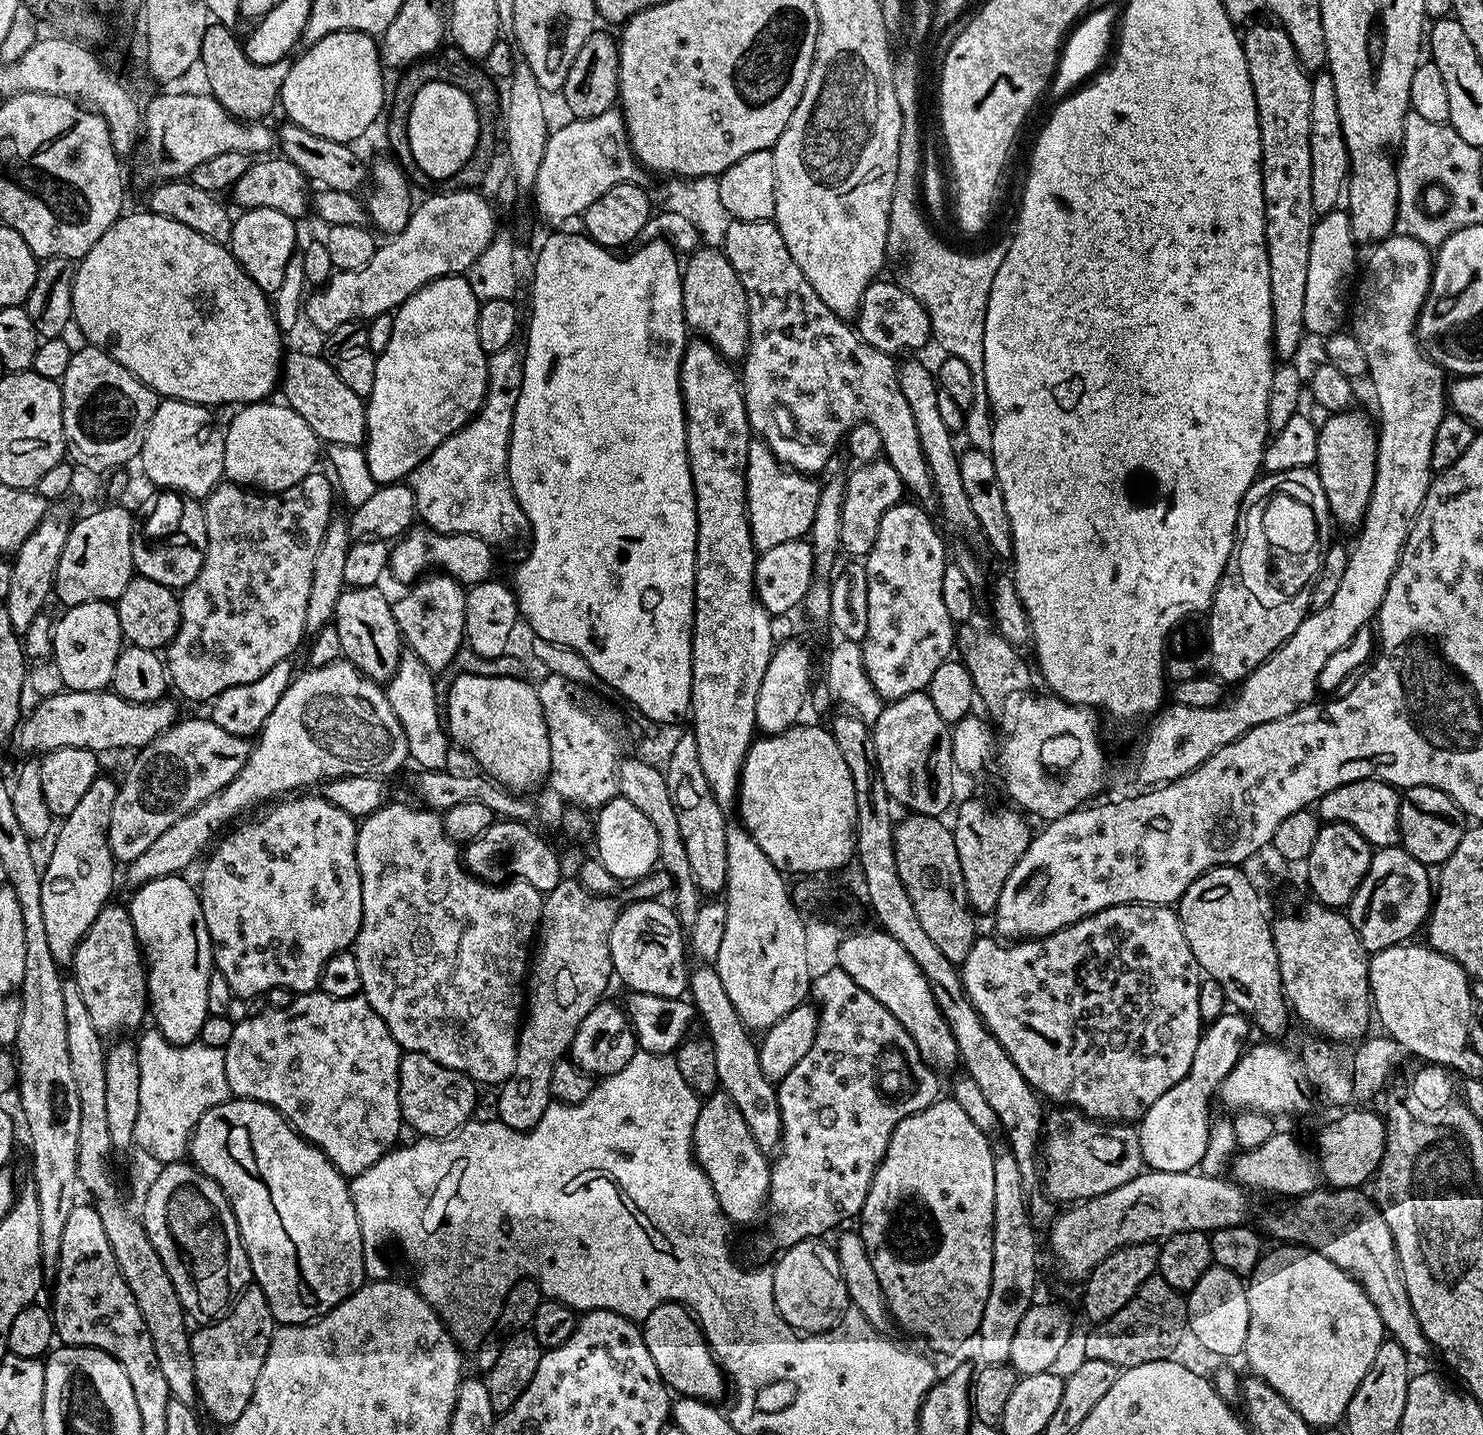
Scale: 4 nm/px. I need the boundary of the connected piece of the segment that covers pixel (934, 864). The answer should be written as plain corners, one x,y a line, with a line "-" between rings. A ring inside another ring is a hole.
905,815
905,820
895,825
892,833
894,846
894,862
897,866
898,878
902,880
902,886
906,888
906,894
910,898
910,906
914,906
914,914
918,914
918,923
926,935
954,962
963,962
970,946
978,938
976,932
976,920
966,898
966,888
962,882
962,866
958,862
958,846
954,846
949,825
943,824
943,819
935,816

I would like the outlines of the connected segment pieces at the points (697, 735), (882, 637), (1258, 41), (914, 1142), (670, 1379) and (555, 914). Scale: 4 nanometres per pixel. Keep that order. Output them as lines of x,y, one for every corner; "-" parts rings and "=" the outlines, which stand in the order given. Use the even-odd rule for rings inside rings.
703,338
689,339
684,346
684,357
680,363
680,393
684,399
684,422
686,424
686,446
688,447
688,465
692,475
692,489
696,499
696,581
694,582
694,610
692,611
692,707
690,709
690,732
698,746
698,757
702,764
702,771
706,774
706,781
714,798
725,810
735,805
740,790
740,771
744,765
744,759
748,753
748,747
752,744
758,729
754,718
754,702
758,698
758,686
762,686
762,674
766,674
766,666
772,657
774,639
772,640
773,617
762,606
760,599
756,597
756,573
757,550
752,541
750,526
748,525
748,503
746,502
746,458
748,457
748,442
750,429
748,427
748,415
744,405
744,394
741,381
731,363
724,359
724,355
715,348
708,340
=
901,502
896,504
890,510
886,510
886,514
882,514
880,529
876,532
872,548
868,552
866,559
863,561
866,572
866,606
869,608
869,614
868,621
866,622
866,634
860,644
860,649
862,650
862,662
864,663
864,673
870,678
874,690
878,690
880,699
885,702
897,700
906,694
925,691
930,682
930,678
934,678
934,670
938,670
938,666
942,666
942,662
949,660
954,652
954,622
950,618
950,614
946,614
946,606
942,599
942,574
944,573
944,566
946,563
946,557
944,557
945,537
938,531
934,520
934,525
932,525
931,518
920,509
923,507
921,507
919,503
908,503
909,502
=
1252,22
1247,25
1248,29
1243,29
1242,39
1244,42
1244,53
1246,54
1246,66
1248,67
1248,73
1250,74
1250,86
1254,90
1254,102
1256,103
1256,109
1258,110
1258,126
1260,127
1260,145
1262,146
1262,154
1260,155
1260,173
1262,174
1262,190
1264,191
1264,229
1266,230
1266,250
1268,251
1268,261
1270,262
1270,306
1272,307
1272,350
1275,359
1280,362
1292,362
1297,358
1296,351
1300,348
1300,343
1303,342
1304,336
1306,337
1306,317
1308,314
1308,275
1310,274
1310,246
1312,245
1312,237
1314,235
1314,221
1317,219
1318,213
1314,210
1312,205
1312,199
1310,198
1310,90
1312,89
1312,82
1309,73
1300,64
1298,54
1294,50
1294,42
1290,42
1290,38
1286,34
1286,30
1281,28
1279,24
1275,22
1268,22
1269,24
1256,24
1260,22
=
941,1098
934,1101
926,1110
913,1116
902,1118
892,1131
886,1154
876,1168
866,1200
858,1217
858,1231
866,1250
870,1254
870,1266
874,1266
874,1274
878,1274
878,1282
884,1291
884,1303
891,1319
896,1320
912,1336
921,1336
929,1340
936,1348
956,1348
973,1339
979,1330
982,1310
985,1309
986,1296
990,1291
991,1276
991,1232
994,1222
994,1148
988,1145
989,1133
978,1130
974,1122
958,1102
951,1098
=
659,1304
642,1322
642,1331
646,1350
650,1350
650,1358
654,1358
654,1366
658,1366
658,1374
673,1393
680,1396
695,1396
696,1399
707,1402
720,1402
724,1396
724,1384
726,1388
724,1369
712,1355
712,1350
708,1347
696,1317
689,1309
683,1304
=
576,878
561,879
560,884
544,896
538,943
534,948
530,979
526,984
526,1019
521,1023
520,1034
516,1038
516,1065
511,1078
499,1085
496,1096
501,1122
514,1130
528,1132
538,1122
538,1118
542,1118
552,1100
550,1070
554,1070
554,1062
565,1059
574,1034
578,1034
582,1018
586,1018
586,1014
590,1014
590,1010
594,1010
594,1006
605,999
608,979
614,976
610,958
610,930
614,930
614,922
622,909
612,899
608,894
589,892
-
532,1040
536,1040
536,1072
532,1072

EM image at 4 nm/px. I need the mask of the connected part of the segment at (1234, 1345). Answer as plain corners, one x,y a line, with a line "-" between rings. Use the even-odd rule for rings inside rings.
1208,1268
1187,1293
1188,1332
1208,1352
1216,1356
1239,1357
1246,1346
1246,1330
1250,1326
1250,1306
1245,1281
1230,1270

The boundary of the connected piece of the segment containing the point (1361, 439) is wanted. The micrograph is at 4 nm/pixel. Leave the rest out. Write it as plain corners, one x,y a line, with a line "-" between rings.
1345,410
1327,417
1325,424
1319,425
1318,454
1314,471
1320,478
1320,485
1324,491
1324,500
1332,511
1332,516
1340,524
1359,525
1368,510
1368,503
1374,490
1374,478
1376,477
1376,437
1377,425
1364,412
1357,410

